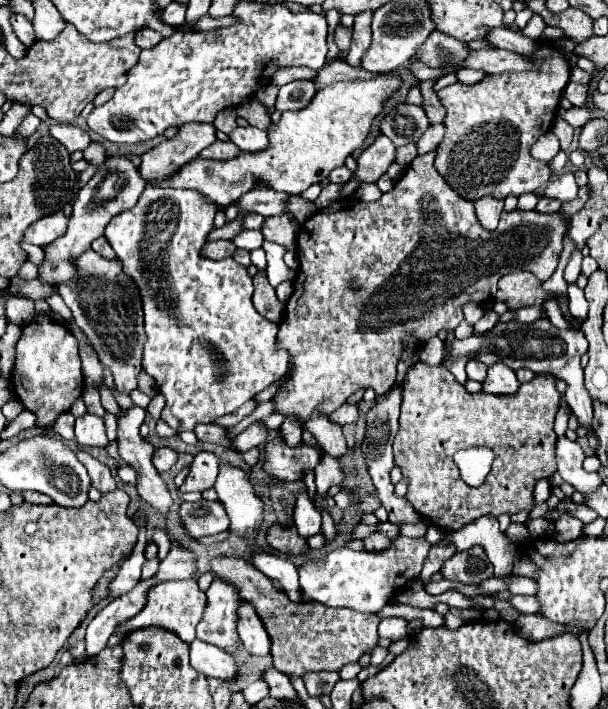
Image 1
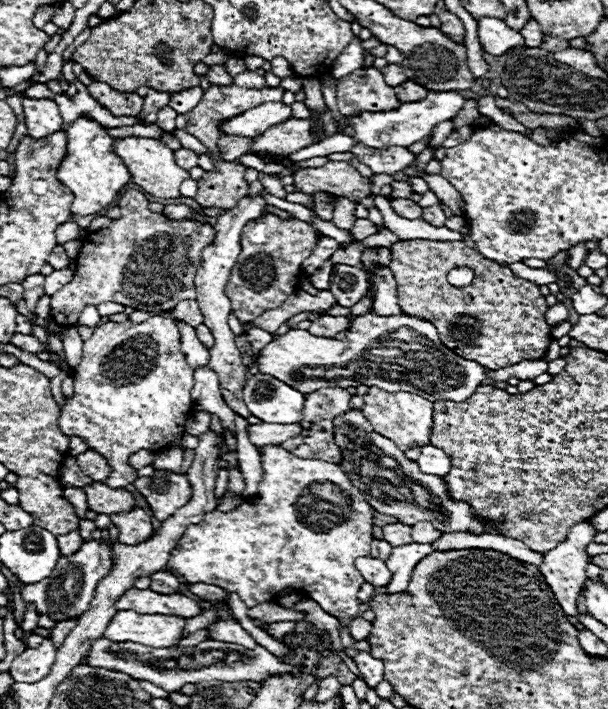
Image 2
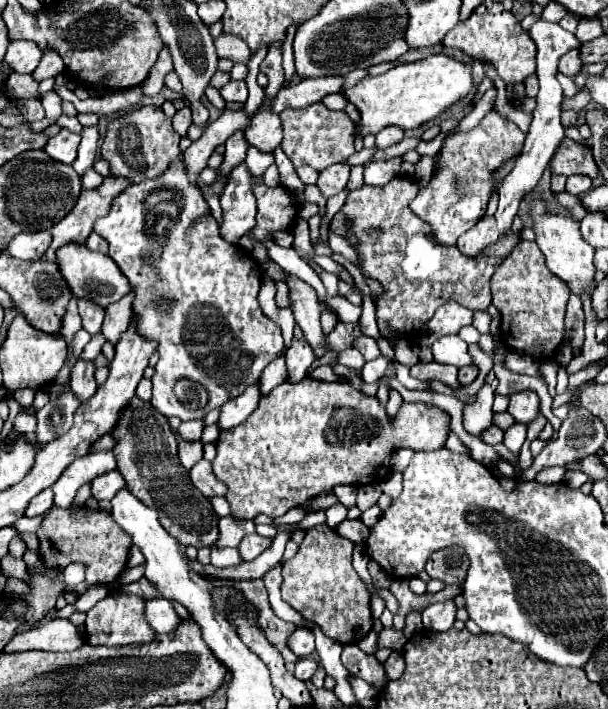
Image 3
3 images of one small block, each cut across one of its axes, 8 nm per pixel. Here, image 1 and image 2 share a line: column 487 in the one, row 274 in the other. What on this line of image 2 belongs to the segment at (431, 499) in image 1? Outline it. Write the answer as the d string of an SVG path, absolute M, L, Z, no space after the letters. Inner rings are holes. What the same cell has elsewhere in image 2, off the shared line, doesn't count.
M400 240L392 248L390 270L398 284L398 302L404 314L428 320L436 326L442 344L454 350L458 356L466 360L474 360L486 370L500 370L520 360L540 360L546 354L546 348L552 340L550 326L546 324L548 304L540 294L540 288L528 280L518 278L508 266L498 262L490 262L482 258L474 248L464 246L464 242L434 242L434 240ZM470 266L476 272L474 284L466 288L454 288L448 284L446 274L450 268Z

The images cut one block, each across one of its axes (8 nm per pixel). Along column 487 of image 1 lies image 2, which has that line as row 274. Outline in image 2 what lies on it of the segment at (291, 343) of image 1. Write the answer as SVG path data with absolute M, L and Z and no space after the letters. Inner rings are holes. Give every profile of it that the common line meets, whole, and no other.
M274 214L258 218L258 222L248 222L240 238L240 258L230 272L226 284L226 296L232 302L232 312L240 324L256 320L266 310L282 306L282 302L294 294L300 286L302 262L314 252L318 244L318 232L298 218L282 220Z

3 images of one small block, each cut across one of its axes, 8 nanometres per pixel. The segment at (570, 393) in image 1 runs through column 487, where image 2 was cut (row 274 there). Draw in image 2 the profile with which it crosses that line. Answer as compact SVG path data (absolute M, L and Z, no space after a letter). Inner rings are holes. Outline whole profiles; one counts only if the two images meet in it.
M336 264L334 266L334 276L330 278L330 290L340 306L354 306L368 288L368 280L364 276L364 270L358 266L346 266L346 264Z

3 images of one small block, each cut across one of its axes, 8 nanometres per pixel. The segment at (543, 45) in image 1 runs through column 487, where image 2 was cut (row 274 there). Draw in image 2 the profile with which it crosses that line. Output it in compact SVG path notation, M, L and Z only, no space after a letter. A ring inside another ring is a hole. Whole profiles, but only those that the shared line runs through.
M126 190L118 206L122 208L122 216L110 228L94 230L82 240L82 248L76 258L78 266L72 282L52 296L50 316L54 322L62 326L72 326L76 324L84 306L98 306L102 302L116 302L144 312L168 312L180 300L196 300L194 276L196 268L202 262L202 250L210 246L216 238L214 226L202 222L200 216L192 220L170 220L164 214L154 214L148 210L146 194L140 190Z

